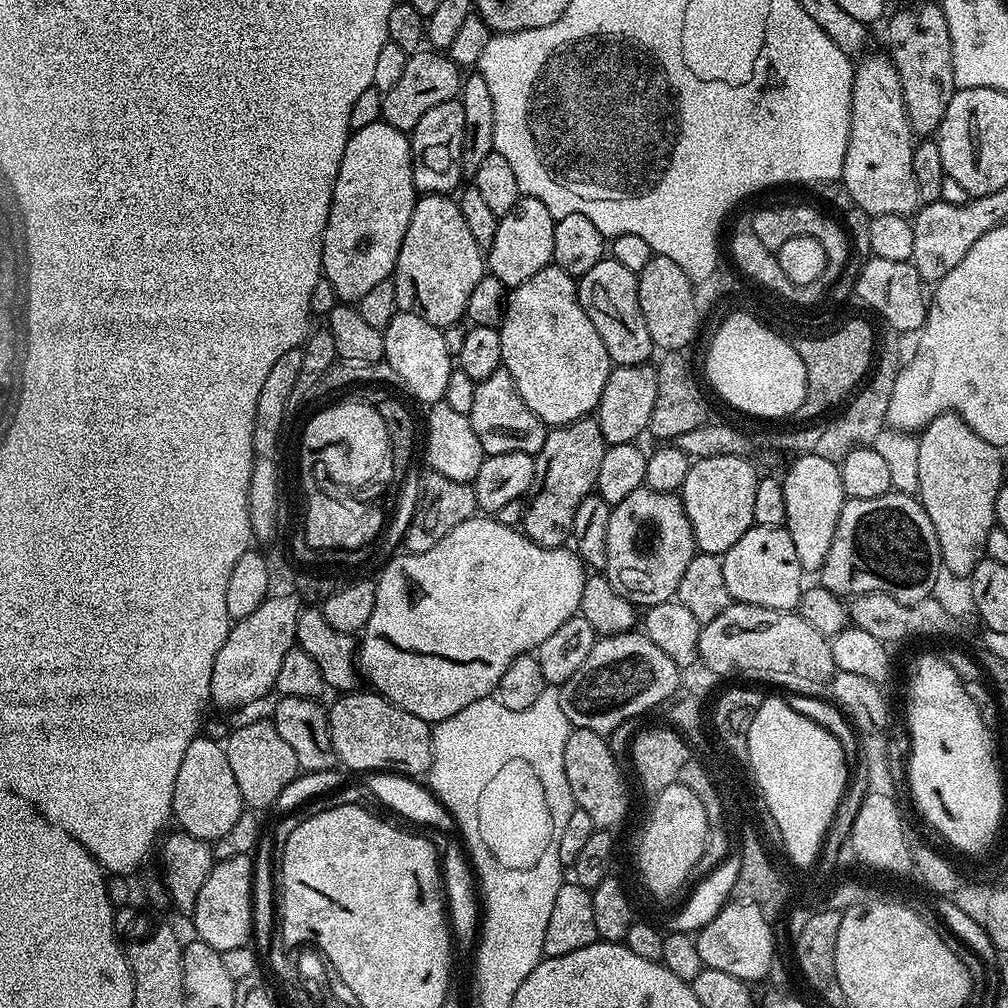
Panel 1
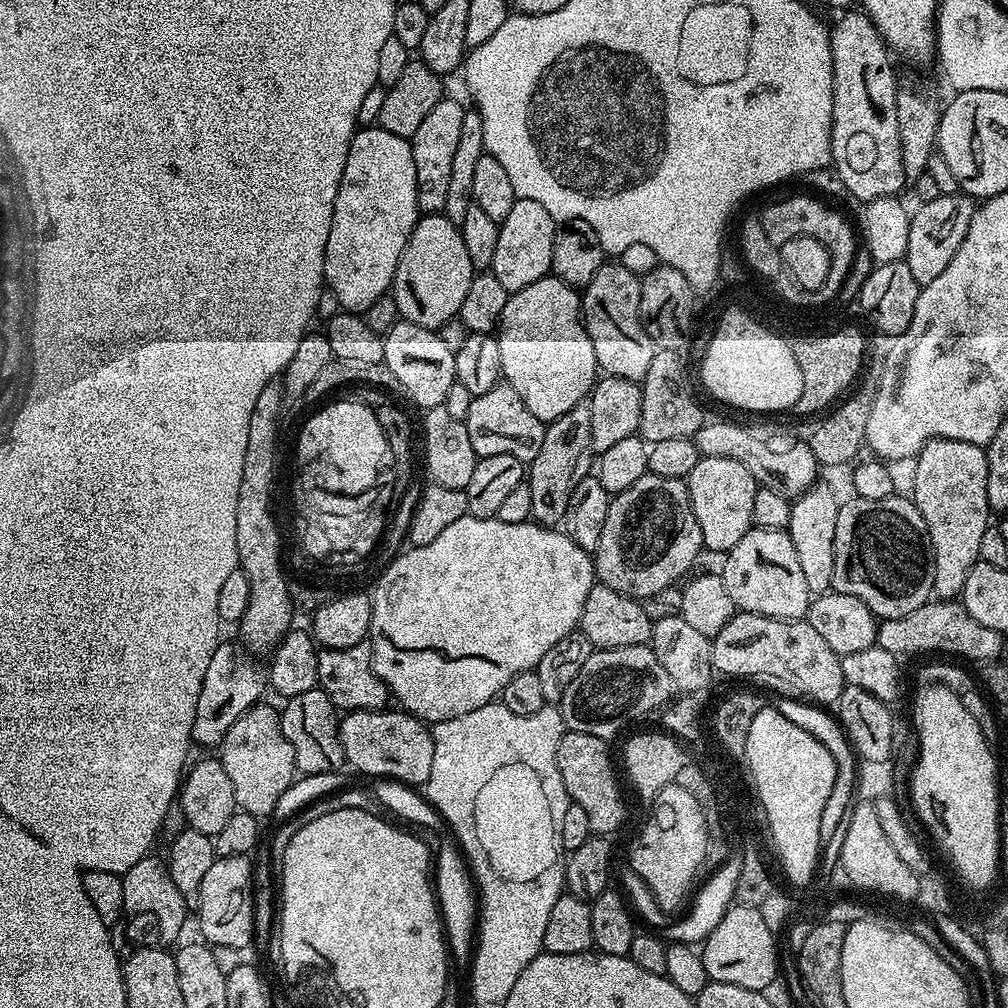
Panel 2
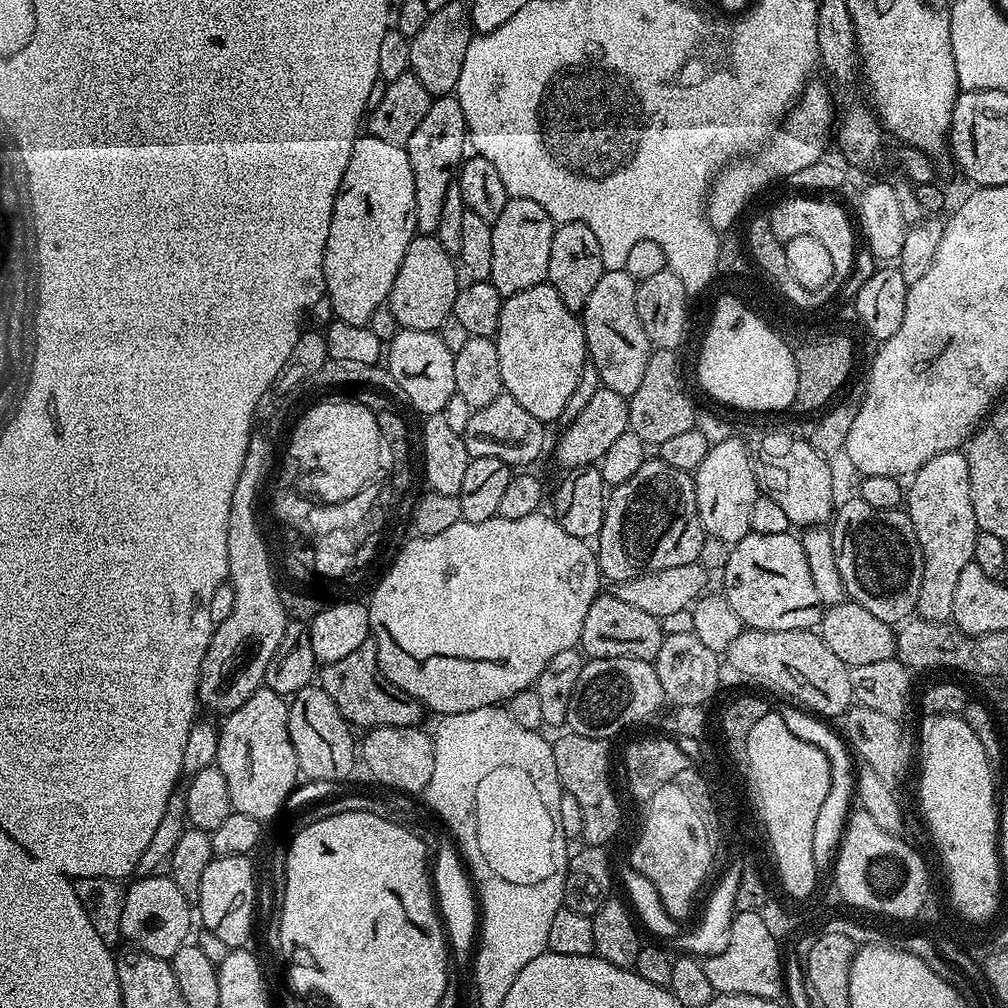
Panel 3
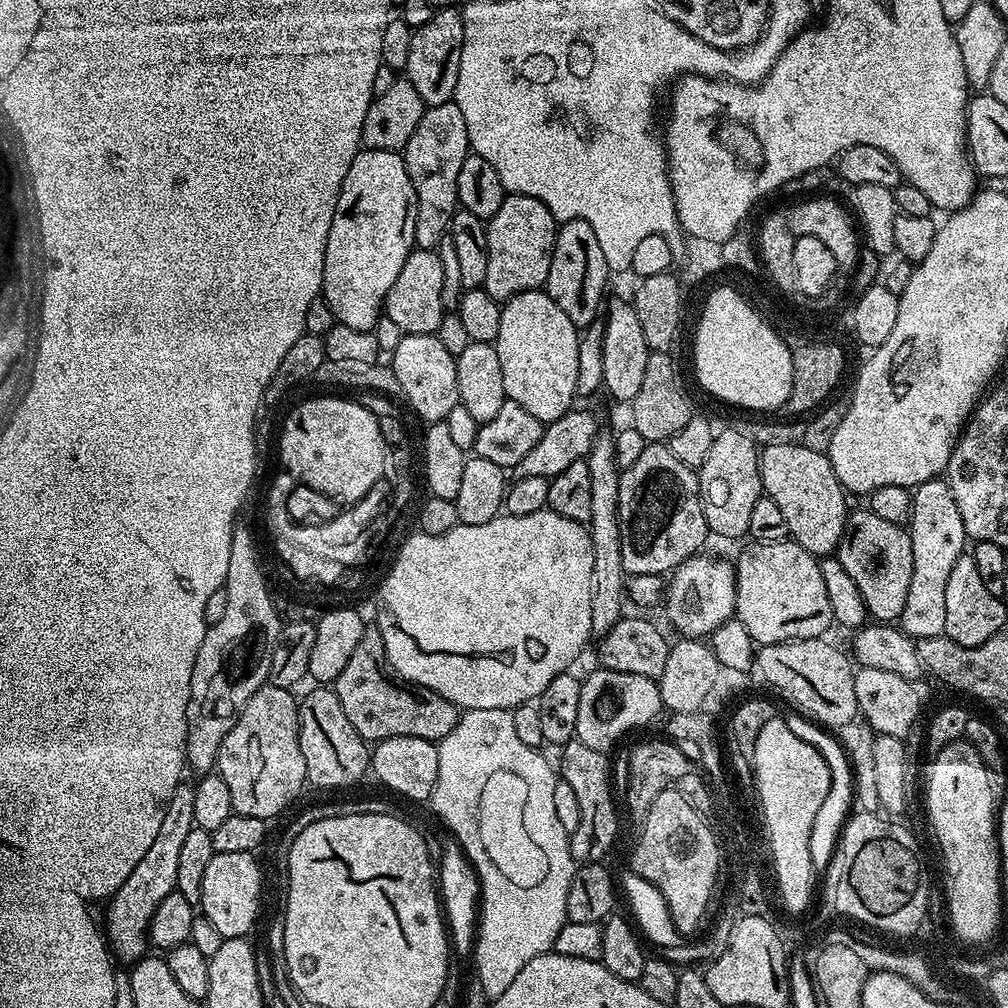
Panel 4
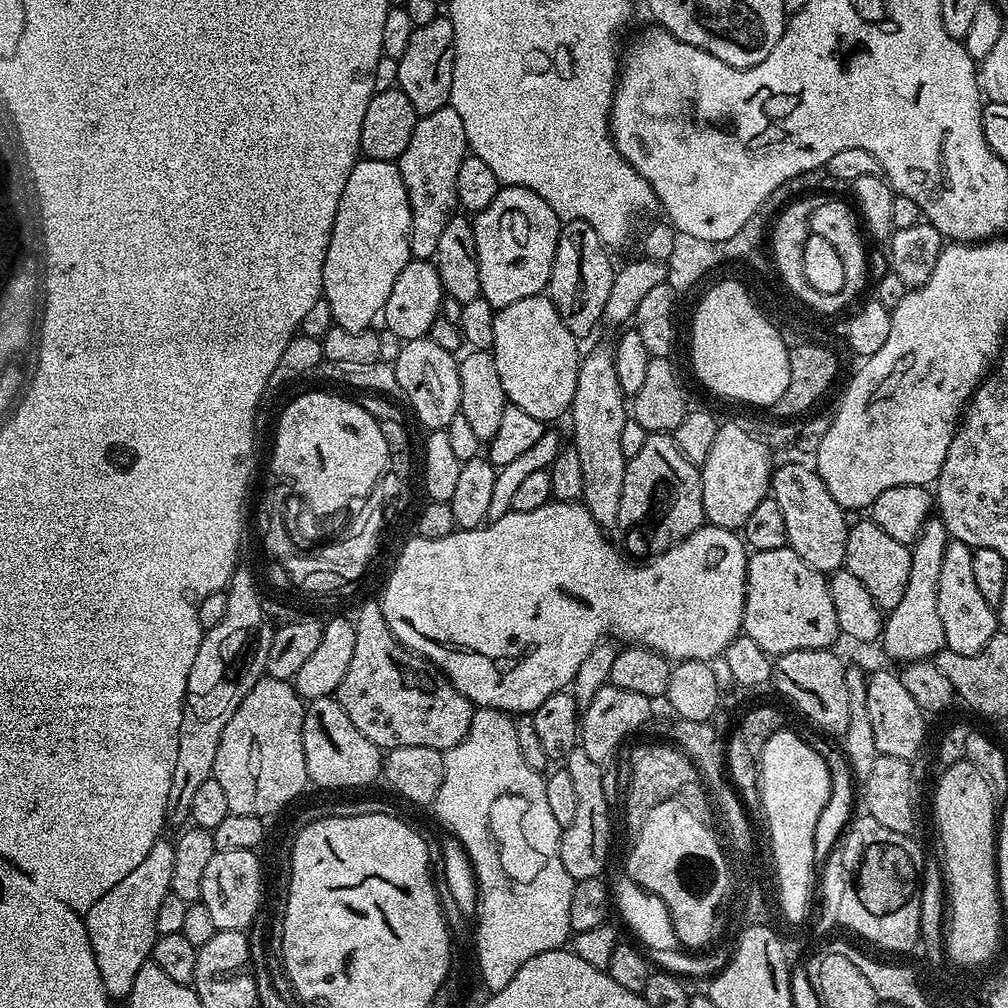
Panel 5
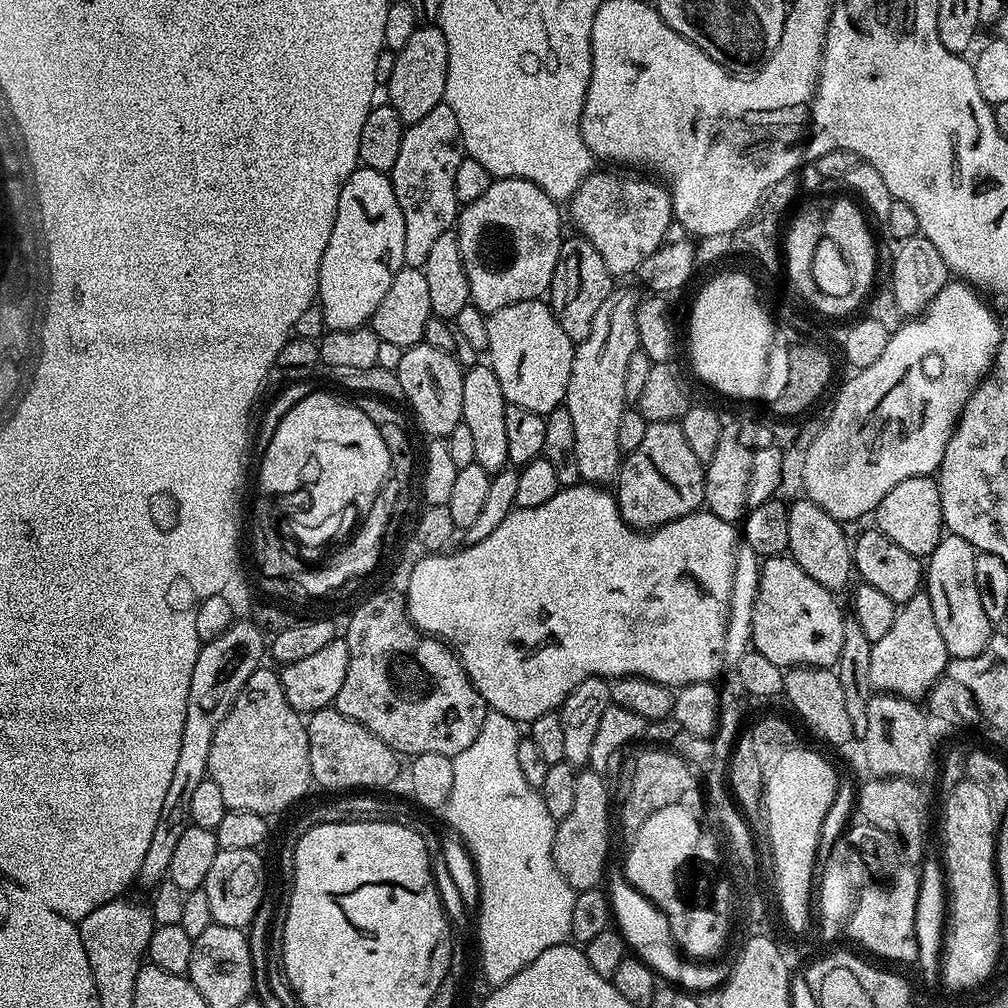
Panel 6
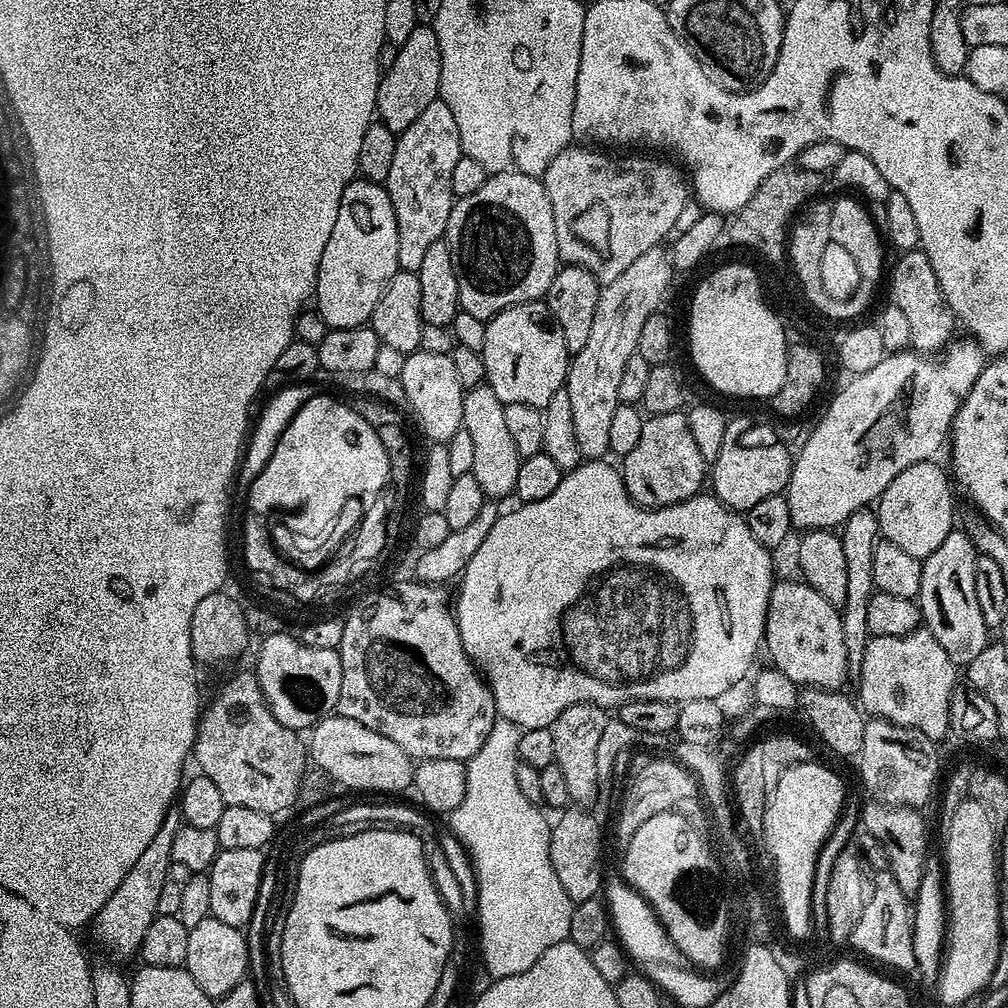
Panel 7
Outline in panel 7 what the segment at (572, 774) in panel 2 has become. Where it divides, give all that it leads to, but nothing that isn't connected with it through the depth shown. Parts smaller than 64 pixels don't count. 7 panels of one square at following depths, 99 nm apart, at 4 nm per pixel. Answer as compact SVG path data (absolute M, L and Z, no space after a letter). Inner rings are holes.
M572 806L561 811L557 815L560 817L551 825L550 834L550 862L554 866L554 874L558 874L558 882L562 882L562 890L566 890L566 894L576 904L597 899L606 880L605 873L600 873L600 824L586 811L588 810L580 806Z

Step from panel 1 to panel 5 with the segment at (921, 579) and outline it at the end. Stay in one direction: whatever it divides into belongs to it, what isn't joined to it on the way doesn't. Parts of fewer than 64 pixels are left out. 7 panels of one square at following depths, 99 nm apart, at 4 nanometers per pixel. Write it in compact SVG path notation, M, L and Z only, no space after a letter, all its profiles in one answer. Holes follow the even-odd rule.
M864 518L857 524L855 521L849 527L844 568L850 574L854 574L854 578L858 578L862 586L866 586L870 598L874 598L881 610L890 610L898 606L898 602L902 602L902 594L906 594L906 586L910 582L911 561L911 547L890 538L890 534L884 533L870 518Z

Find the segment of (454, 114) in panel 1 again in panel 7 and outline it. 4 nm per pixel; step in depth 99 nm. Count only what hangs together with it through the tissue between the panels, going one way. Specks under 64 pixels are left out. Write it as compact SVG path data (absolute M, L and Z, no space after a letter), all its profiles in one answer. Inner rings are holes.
M439 98L430 102L430 106L426 106L426 110L422 110L422 114L418 114L418 118L397 135L394 163L390 166L386 187L398 222L398 262L405 272L416 273L422 266L427 248L444 239L454 203L450 177L460 155L454 113Z

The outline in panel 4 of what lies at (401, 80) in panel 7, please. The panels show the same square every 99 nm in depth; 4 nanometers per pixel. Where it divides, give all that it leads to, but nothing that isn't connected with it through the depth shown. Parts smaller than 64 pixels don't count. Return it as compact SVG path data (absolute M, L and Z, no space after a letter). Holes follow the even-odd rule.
M459 7L435 9L426 26L415 29L410 38L410 58L406 58L403 75L418 90L425 106L433 108L449 103L456 95L458 66L462 62L464 41L464 18Z

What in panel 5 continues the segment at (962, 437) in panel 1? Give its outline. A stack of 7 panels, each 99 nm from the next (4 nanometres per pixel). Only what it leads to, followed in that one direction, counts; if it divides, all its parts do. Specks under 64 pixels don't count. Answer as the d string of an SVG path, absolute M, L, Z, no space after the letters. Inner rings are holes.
M929 518L924 523L922 534L911 545L910 582L906 586L906 594L902 594L902 602L890 609L884 621L882 645L892 660L927 660L945 649L942 618L938 618L938 577L942 574L942 554L946 554L949 539L943 521Z

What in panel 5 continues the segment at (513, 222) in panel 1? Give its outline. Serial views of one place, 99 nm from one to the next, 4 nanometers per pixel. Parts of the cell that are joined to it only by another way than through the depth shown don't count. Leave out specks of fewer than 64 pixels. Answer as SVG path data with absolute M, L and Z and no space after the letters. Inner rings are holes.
M501 187L494 202L490 202L486 210L475 213L472 233L478 258L480 295L486 302L490 302L492 308L499 310L506 306L514 306L514 302L522 302L522 298L541 295L547 289L561 227L562 222L554 214L554 210L550 210L550 206L546 206L546 202L538 198L538 194L525 188Z

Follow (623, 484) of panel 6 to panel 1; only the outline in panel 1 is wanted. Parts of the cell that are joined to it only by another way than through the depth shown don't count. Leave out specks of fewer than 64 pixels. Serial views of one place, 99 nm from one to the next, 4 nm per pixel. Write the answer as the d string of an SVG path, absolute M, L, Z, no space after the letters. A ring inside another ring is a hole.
M643 487L613 507L610 526L606 526L606 566L602 572L610 586L630 603L661 604L677 595L682 576L697 552L683 499L675 492Z

